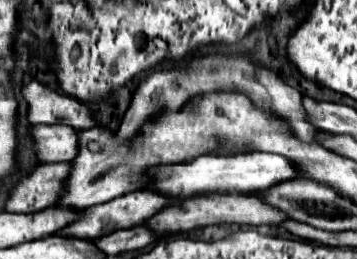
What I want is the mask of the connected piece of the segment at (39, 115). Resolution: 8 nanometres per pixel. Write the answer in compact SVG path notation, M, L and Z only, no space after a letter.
M37 81L23 83L21 95L27 101L27 121L31 125L69 125L77 131L95 125L89 109L83 103L55 93Z

